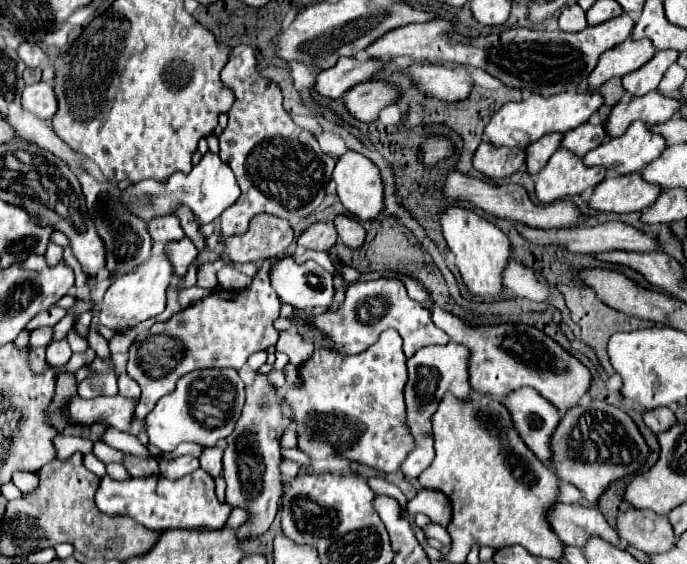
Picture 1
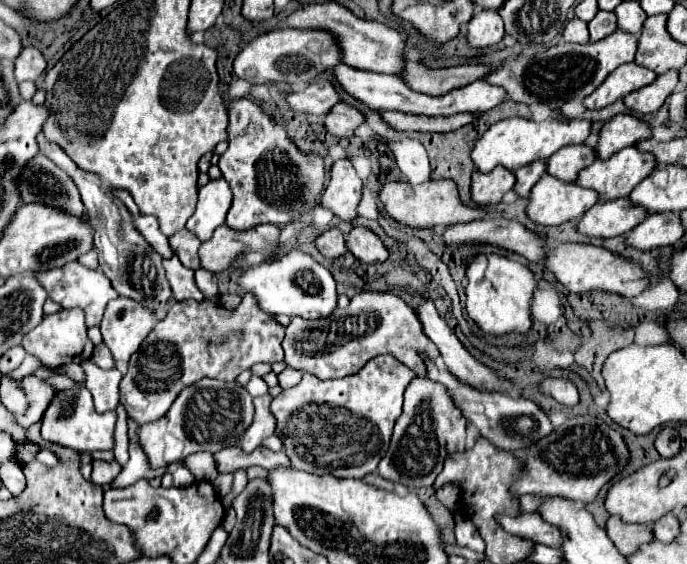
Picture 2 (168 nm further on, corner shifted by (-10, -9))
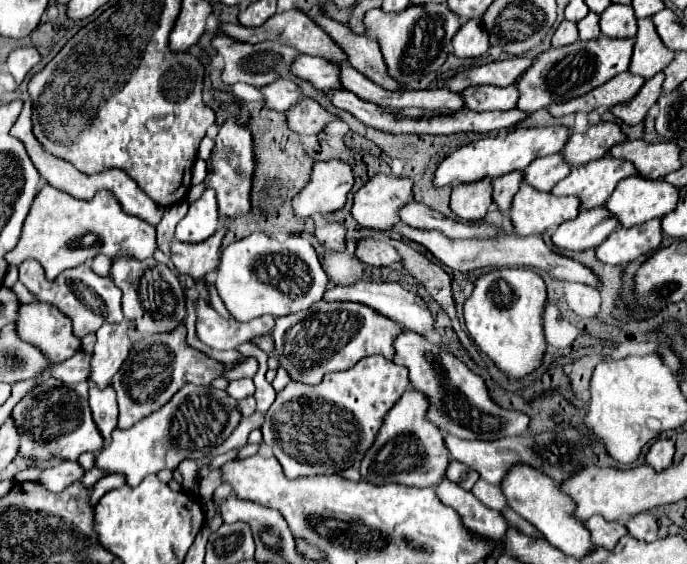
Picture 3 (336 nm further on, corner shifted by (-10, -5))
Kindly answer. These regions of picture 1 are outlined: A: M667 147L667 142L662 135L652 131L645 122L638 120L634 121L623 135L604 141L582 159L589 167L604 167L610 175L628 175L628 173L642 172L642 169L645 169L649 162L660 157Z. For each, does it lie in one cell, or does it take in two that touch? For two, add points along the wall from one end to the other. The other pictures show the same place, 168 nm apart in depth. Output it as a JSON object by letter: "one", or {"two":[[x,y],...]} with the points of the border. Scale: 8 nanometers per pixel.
{"A":"one"}

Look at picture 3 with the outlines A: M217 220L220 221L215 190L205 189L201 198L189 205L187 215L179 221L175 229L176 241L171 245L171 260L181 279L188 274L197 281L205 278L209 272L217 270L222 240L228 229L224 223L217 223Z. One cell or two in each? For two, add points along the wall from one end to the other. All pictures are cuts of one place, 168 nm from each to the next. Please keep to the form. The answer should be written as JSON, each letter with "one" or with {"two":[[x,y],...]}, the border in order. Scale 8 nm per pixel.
{"A":{"two":[[220,225],[201,241],[176,241]]}}

